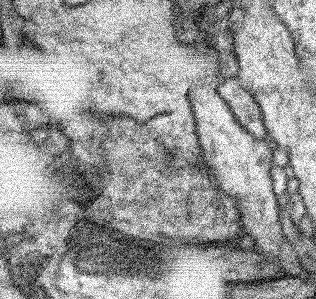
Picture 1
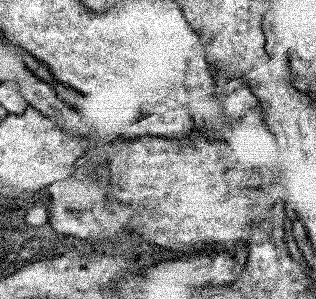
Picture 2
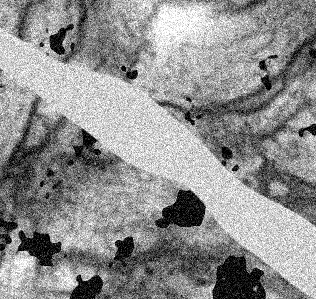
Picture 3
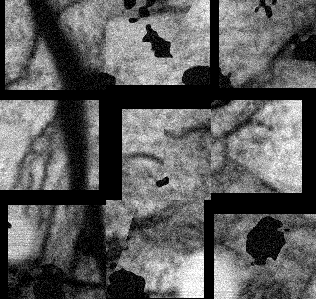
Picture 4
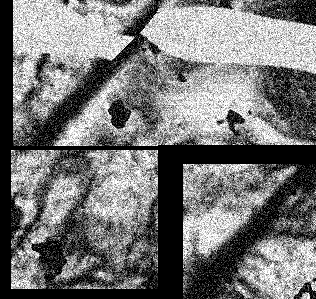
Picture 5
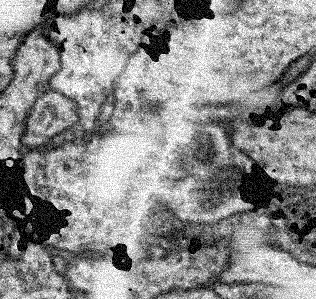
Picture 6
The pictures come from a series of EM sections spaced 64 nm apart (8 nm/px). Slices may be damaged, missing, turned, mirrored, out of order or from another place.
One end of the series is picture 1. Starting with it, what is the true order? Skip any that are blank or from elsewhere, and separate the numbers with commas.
1, 4, 3, 2, 6, 5

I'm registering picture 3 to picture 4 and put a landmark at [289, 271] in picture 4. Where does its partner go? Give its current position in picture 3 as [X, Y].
[279, 292]

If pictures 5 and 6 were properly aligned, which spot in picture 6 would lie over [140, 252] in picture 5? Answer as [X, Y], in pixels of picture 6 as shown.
[106, 118]

